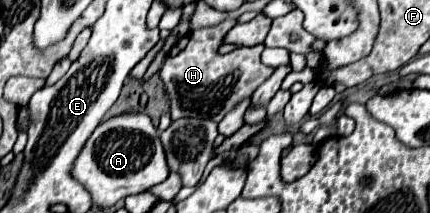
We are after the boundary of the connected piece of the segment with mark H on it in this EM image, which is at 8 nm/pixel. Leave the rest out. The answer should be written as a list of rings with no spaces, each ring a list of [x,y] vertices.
[[[225,19],[215,27],[207,27],[207,31],[197,29],[189,31],[167,55],[161,67],[161,79],[169,93],[171,119],[179,117],[199,117],[221,121],[231,109],[235,109],[243,99],[251,97],[253,91],[271,77],[273,67],[261,63],[261,53],[265,45],[255,47],[237,47],[227,55],[217,55],[215,47],[221,45],[225,33],[235,25],[235,19]]]

